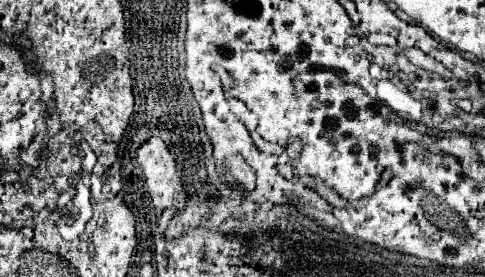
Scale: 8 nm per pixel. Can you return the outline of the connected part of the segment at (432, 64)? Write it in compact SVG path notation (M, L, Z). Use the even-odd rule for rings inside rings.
M412 47L403 50L403 54L415 66L424 70L433 71L446 79L447 76L445 76L443 73L446 72L445 70L447 69L444 67L444 65L425 54L422 50Z

